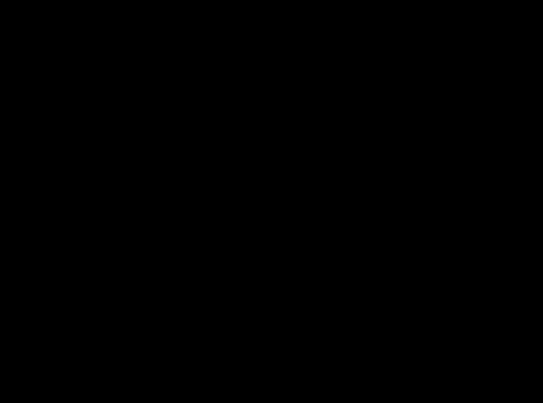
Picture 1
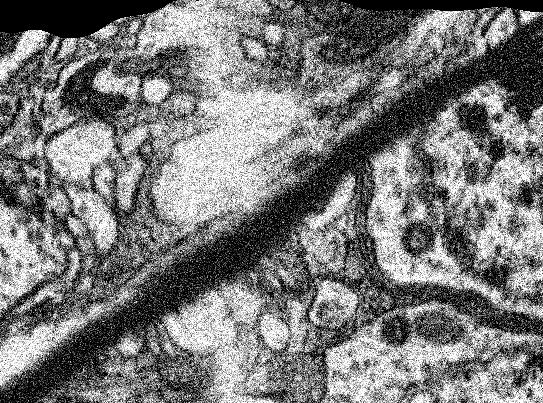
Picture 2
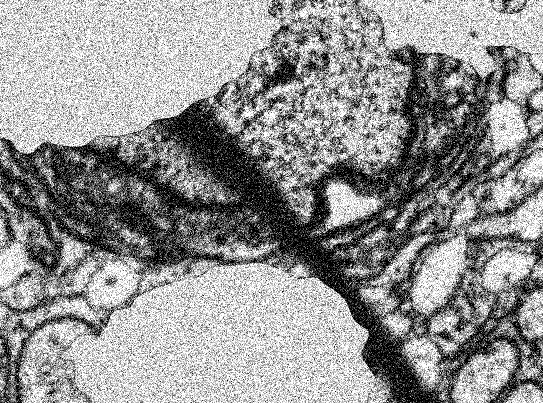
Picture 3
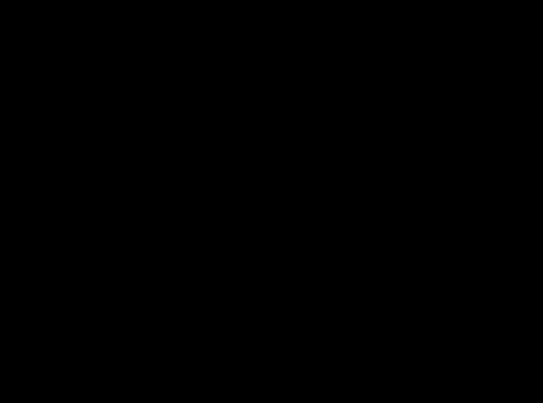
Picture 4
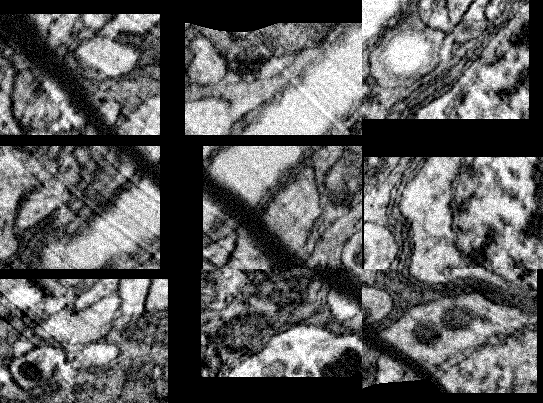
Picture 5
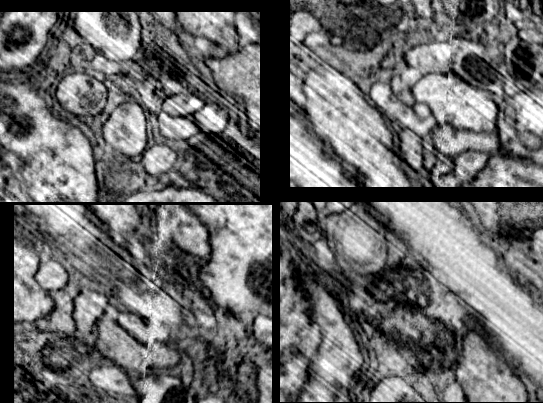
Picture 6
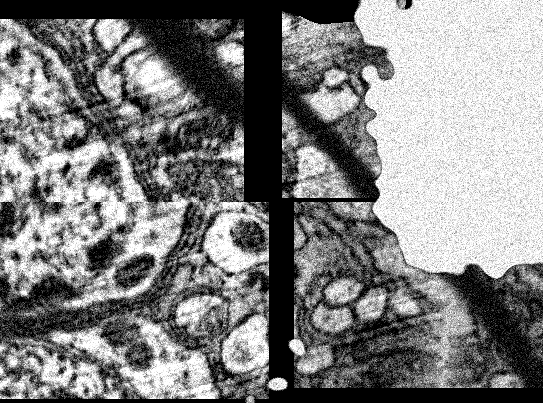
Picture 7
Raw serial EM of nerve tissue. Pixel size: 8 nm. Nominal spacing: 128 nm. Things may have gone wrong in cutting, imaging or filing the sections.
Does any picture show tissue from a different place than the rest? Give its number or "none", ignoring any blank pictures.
3

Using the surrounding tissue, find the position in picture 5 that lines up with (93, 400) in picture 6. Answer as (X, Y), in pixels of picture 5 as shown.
(119, 378)

